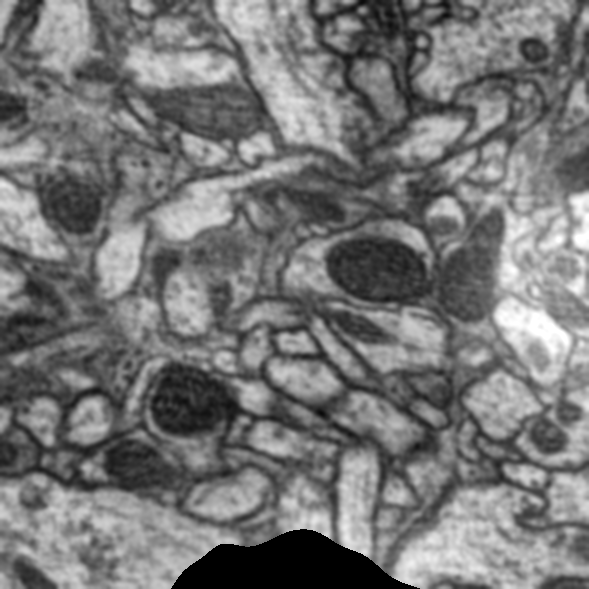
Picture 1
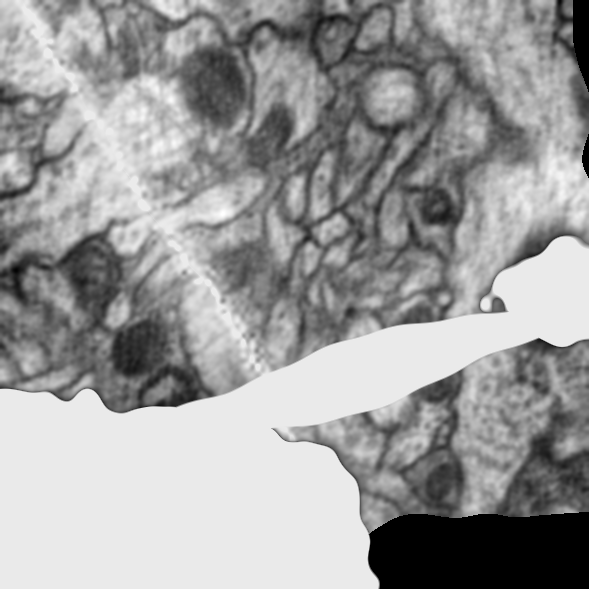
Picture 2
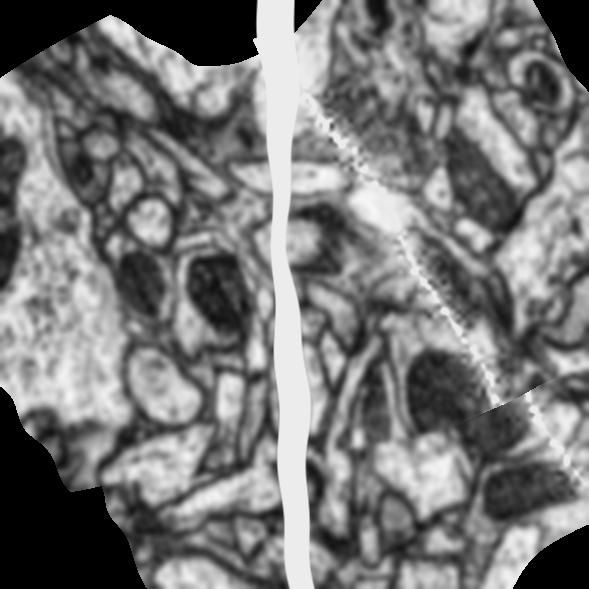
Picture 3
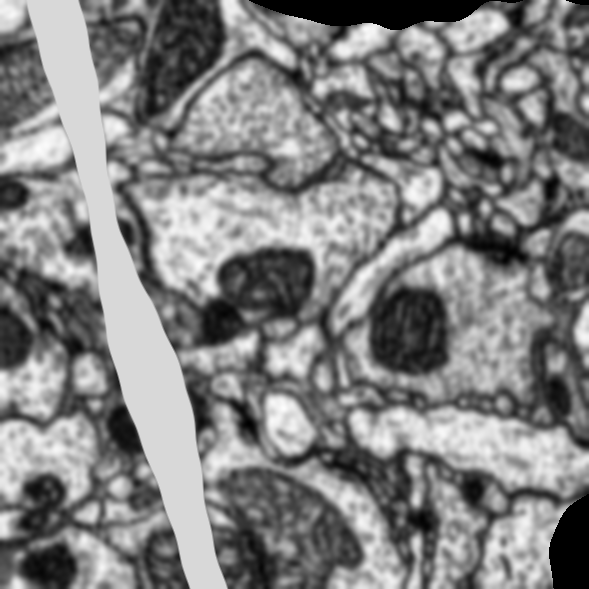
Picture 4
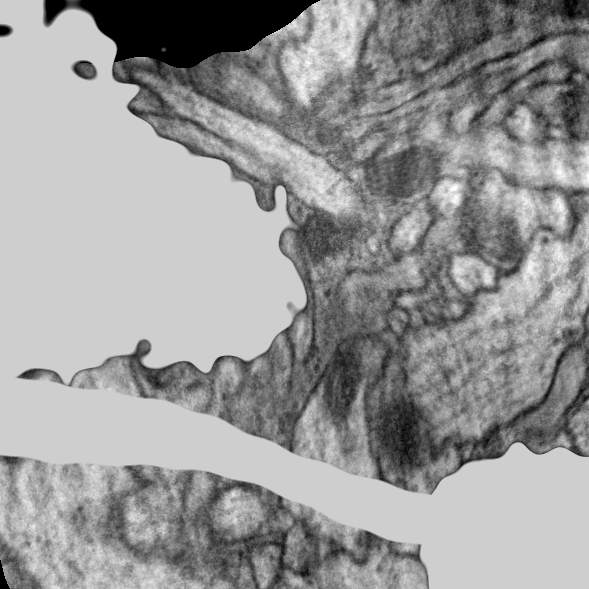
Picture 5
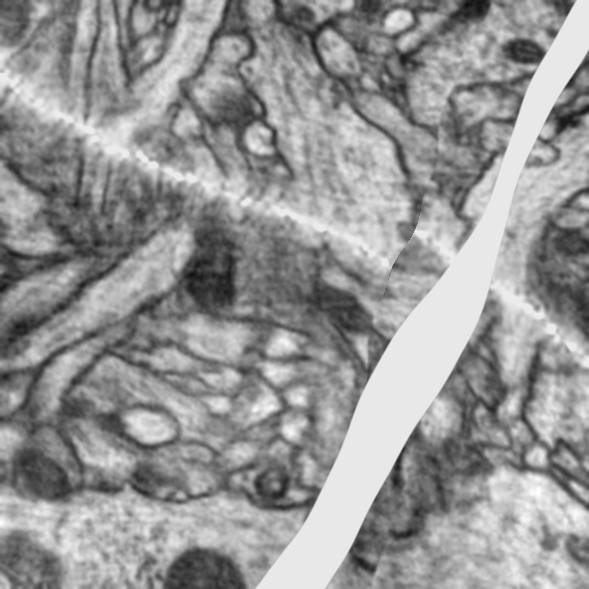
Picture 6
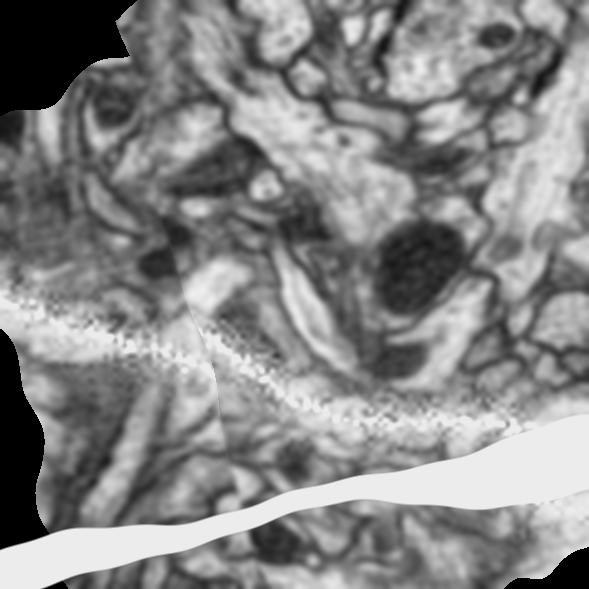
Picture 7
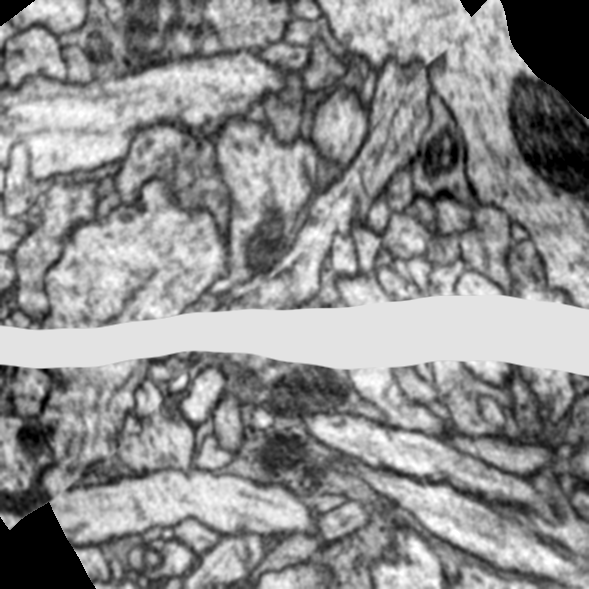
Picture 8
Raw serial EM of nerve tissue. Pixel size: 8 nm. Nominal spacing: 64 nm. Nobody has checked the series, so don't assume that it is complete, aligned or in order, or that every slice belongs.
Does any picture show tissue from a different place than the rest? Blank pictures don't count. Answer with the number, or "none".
4

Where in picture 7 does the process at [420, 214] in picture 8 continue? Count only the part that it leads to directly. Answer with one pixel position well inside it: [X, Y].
[378, 450]

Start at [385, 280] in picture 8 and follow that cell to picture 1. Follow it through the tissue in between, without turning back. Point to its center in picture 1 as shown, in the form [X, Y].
[226, 361]

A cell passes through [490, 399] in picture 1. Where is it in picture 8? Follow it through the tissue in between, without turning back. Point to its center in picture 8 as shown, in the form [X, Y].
[245, 18]

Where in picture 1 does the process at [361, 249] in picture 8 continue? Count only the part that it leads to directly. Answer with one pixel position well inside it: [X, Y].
[311, 380]

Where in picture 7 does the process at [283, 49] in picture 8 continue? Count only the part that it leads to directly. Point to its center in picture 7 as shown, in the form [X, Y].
[521, 316]

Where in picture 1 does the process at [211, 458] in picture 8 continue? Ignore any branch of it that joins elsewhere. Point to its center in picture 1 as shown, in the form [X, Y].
[204, 152]

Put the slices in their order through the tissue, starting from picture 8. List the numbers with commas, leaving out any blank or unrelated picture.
8, 6, 5, 2, 7, 3, 1

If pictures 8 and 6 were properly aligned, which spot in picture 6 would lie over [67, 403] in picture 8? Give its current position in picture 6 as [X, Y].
[304, 70]

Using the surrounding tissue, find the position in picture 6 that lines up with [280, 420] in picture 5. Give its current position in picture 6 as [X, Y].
[358, 385]

